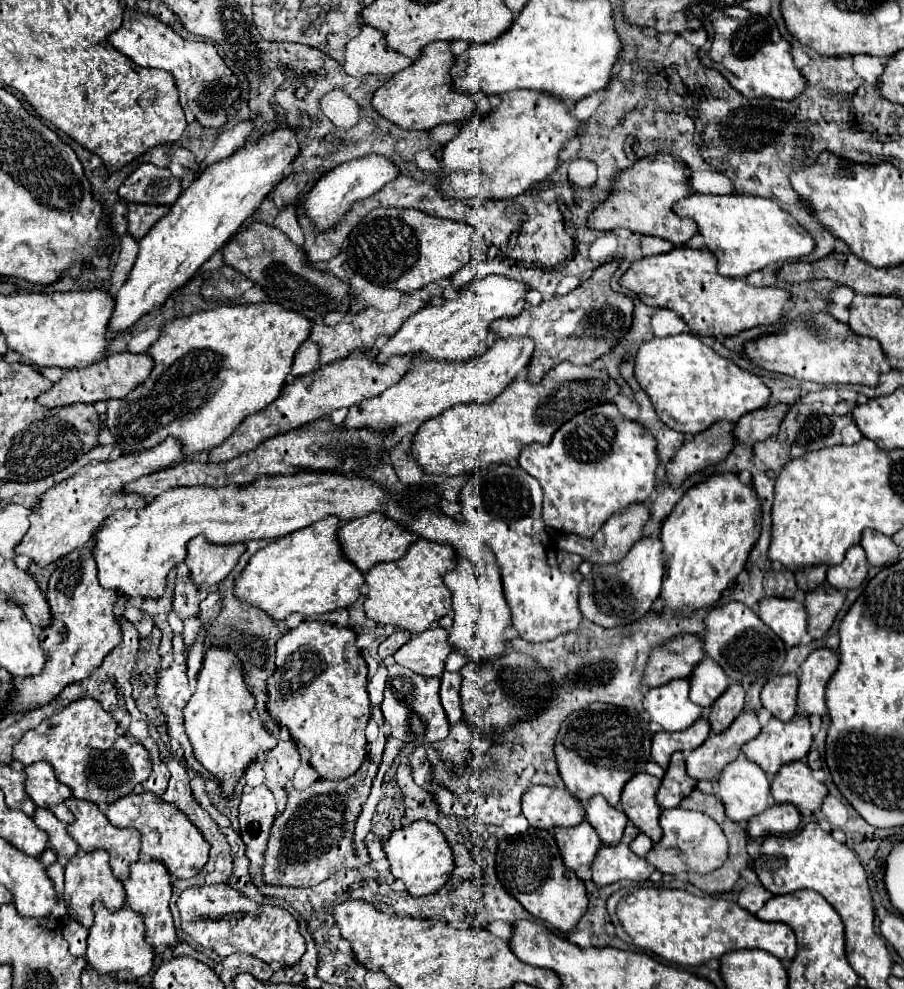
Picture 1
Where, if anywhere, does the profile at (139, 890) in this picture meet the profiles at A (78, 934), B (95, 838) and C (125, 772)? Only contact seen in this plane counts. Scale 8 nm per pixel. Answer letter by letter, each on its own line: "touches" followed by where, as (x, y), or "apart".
A: apart
B: touches (129, 868)
C: apart

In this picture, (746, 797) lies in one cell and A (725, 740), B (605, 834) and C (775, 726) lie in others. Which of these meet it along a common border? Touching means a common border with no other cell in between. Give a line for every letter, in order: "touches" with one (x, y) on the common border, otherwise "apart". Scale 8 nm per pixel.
A: touches (726, 766)
B: apart
C: touches (756, 765)

